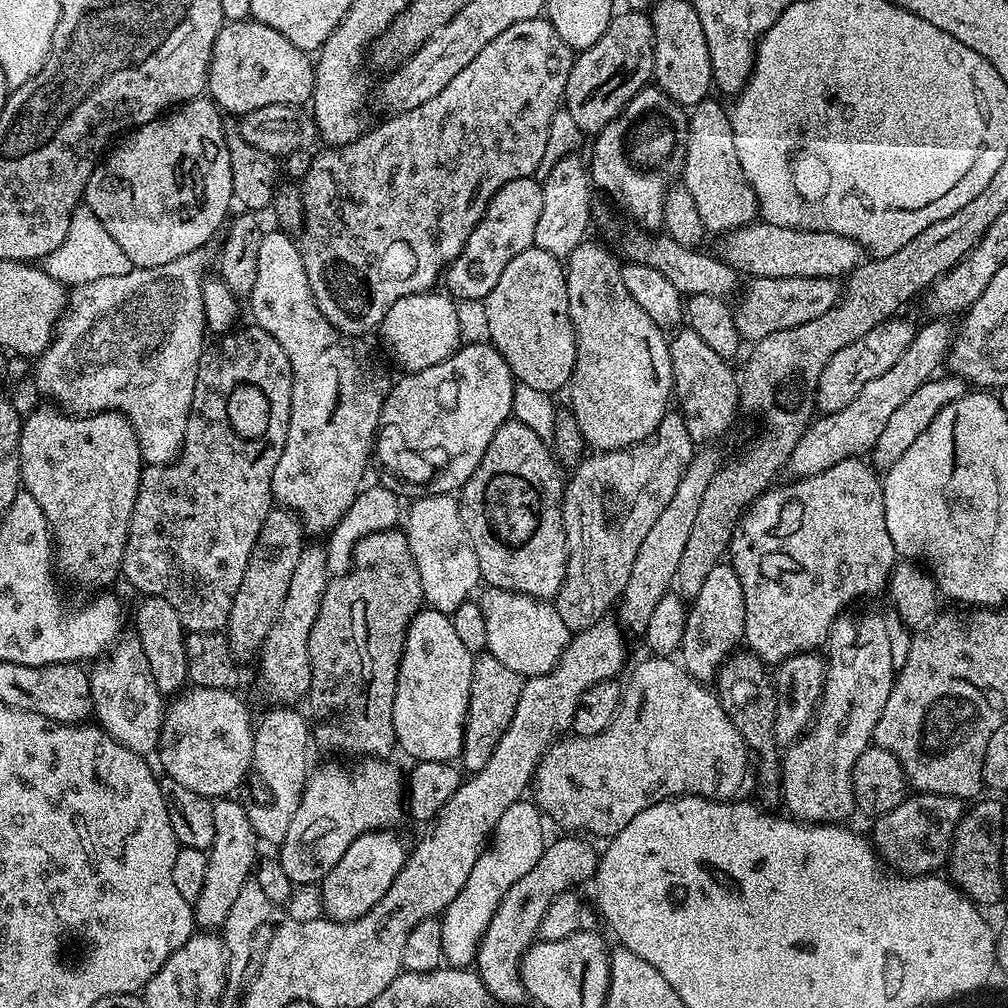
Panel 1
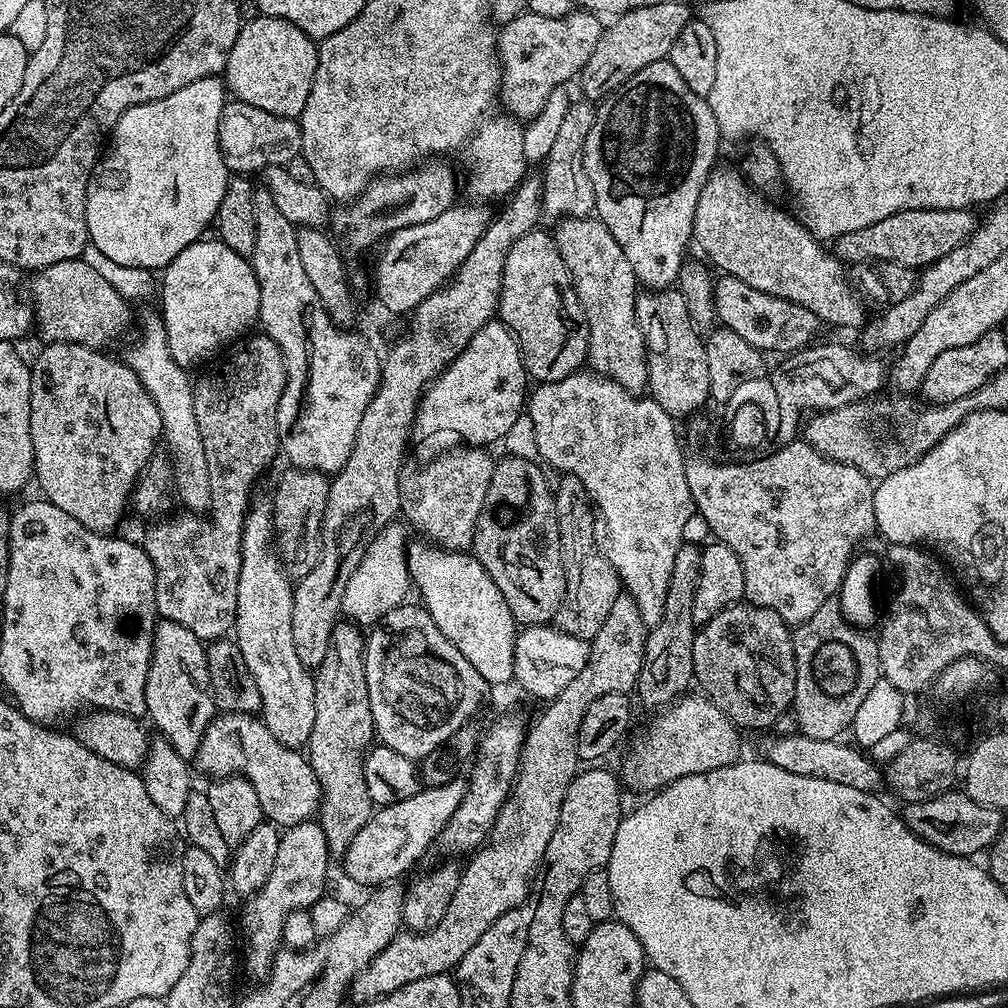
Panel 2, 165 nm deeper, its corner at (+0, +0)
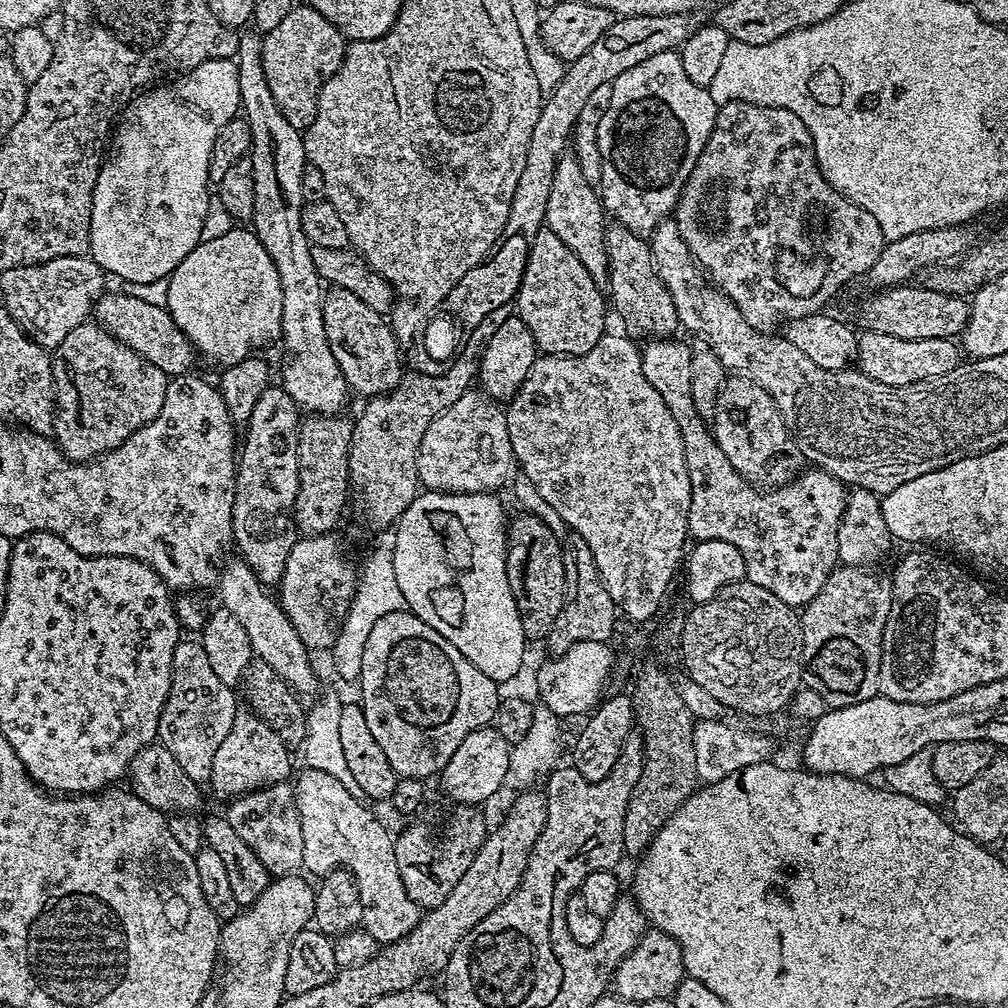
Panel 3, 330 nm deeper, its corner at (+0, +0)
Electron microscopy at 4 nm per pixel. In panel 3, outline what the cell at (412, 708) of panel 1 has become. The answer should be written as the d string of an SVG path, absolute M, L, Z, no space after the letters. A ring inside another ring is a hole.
M407 610L387 614L375 623L363 653L358 686L366 726L370 726L374 742L382 746L397 777L422 781L427 781L428 776L439 777L446 762L454 758L454 750L462 746L466 734L489 727L495 721L502 701L502 693L496 689L499 688L497 681L486 678L474 662L464 657L462 650L450 646L438 630L426 626L422 618Z

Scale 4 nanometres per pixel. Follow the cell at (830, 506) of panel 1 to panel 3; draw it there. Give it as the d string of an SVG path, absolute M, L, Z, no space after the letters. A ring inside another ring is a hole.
M652 338L645 344L648 345L643 345L640 354L642 358L642 374L646 374L646 382L650 382L650 386L654 386L654 390L658 390L658 394L662 394L662 402L666 402L666 410L670 410L670 414L674 414L674 422L678 422L678 430L682 430L682 446L686 454L686 470L690 474L690 486L692 487L692 493L690 494L690 514L688 515L689 537L693 541L721 540L722 542L730 542L730 546L735 546L738 549L738 554L742 554L742 562L746 562L744 575L750 582L754 582L754 586L762 586L762 590L770 590L770 594L775 594L777 598L782 598L782 602L786 602L791 608L797 610L803 609L805 604L812 601L814 594L818 594L818 590L822 590L822 585L826 583L826 578L830 578L830 574L838 566L840 559L840 555L838 554L838 522L844 513L846 485L838 478L831 476L830 473L823 472L822 469L815 466L801 471L796 479L790 481L788 484L783 484L781 488L771 490L761 490L755 484L744 480L742 474L738 474L738 470L734 470L734 466L730 466L730 458L726 458L726 454L722 454L722 446L718 446L716 437L712 435L711 427L706 423L705 417L698 414L698 410L694 406L694 398L690 390L691 347L687 343L683 344L680 338Z

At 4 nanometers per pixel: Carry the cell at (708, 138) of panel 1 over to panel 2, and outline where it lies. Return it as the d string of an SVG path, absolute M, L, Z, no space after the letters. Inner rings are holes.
M723 164L713 168L706 178L702 194L698 194L698 206L694 210L694 244L705 252L703 255L707 263L713 269L721 268L719 271L723 275L738 278L746 282L746 286L754 286L754 290L762 290L762 294L774 294L774 298L786 298L786 302L798 302L798 306L806 306L810 314L820 319L821 325L833 324L836 328L863 329L866 324L866 305L856 295L846 275L845 265L829 249L827 252L824 249L827 247L799 219L792 217L791 220L786 213L772 204L767 204L764 201L767 199L744 179L739 167L732 165L731 168L730 165Z

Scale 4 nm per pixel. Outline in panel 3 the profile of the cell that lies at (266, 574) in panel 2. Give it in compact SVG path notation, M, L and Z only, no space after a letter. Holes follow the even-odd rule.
M270 386L262 394L262 398L258 398L257 405L248 423L242 432L242 447L238 452L238 463L236 465L236 493L234 494L234 514L232 515L232 536L235 547L240 547L239 555L244 561L250 565L256 572L256 577L260 579L260 583L265 586L275 585L282 578L282 574L286 570L286 560L290 558L290 550L296 545L298 539L298 529L296 527L296 518L294 509L296 499L298 498L298 482L300 481L300 467L298 466L298 442L300 441L300 421L302 419L301 409L296 407L294 398L290 398L290 394L282 386Z

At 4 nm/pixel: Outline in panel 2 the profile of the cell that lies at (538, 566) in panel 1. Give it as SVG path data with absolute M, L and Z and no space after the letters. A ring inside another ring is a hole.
M510 455L503 459L496 464L490 490L486 490L486 502L478 514L470 552L478 562L482 562L486 574L494 578L494 586L502 590L502 598L506 598L506 606L510 606L517 625L548 624L555 621L552 619L563 609L566 594L564 555L560 549L560 531L556 521L558 500L552 497L552 488L544 477L545 469L537 461Z

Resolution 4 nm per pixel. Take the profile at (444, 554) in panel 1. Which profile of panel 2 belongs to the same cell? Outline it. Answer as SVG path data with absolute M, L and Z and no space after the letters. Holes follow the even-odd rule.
M461 446L433 455L425 468L401 471L400 510L403 519L412 528L416 527L425 541L450 552L471 549L478 514L486 502L486 490L490 490L490 480L496 469L488 452L491 451L480 446Z

